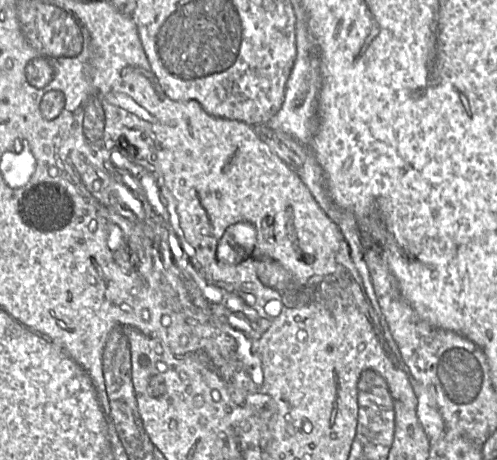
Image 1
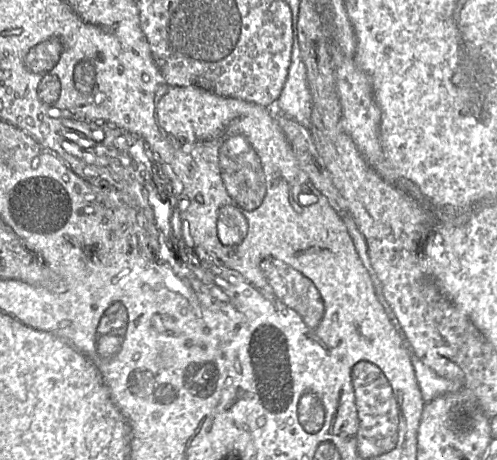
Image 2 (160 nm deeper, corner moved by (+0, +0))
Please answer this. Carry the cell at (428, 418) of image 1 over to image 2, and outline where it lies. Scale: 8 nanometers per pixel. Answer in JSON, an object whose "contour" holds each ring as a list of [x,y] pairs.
{"contour":[[[412,352],[411,364],[424,403],[430,402],[438,396],[453,393],[463,387],[460,380],[448,380],[438,376],[433,370],[425,366]]]}

